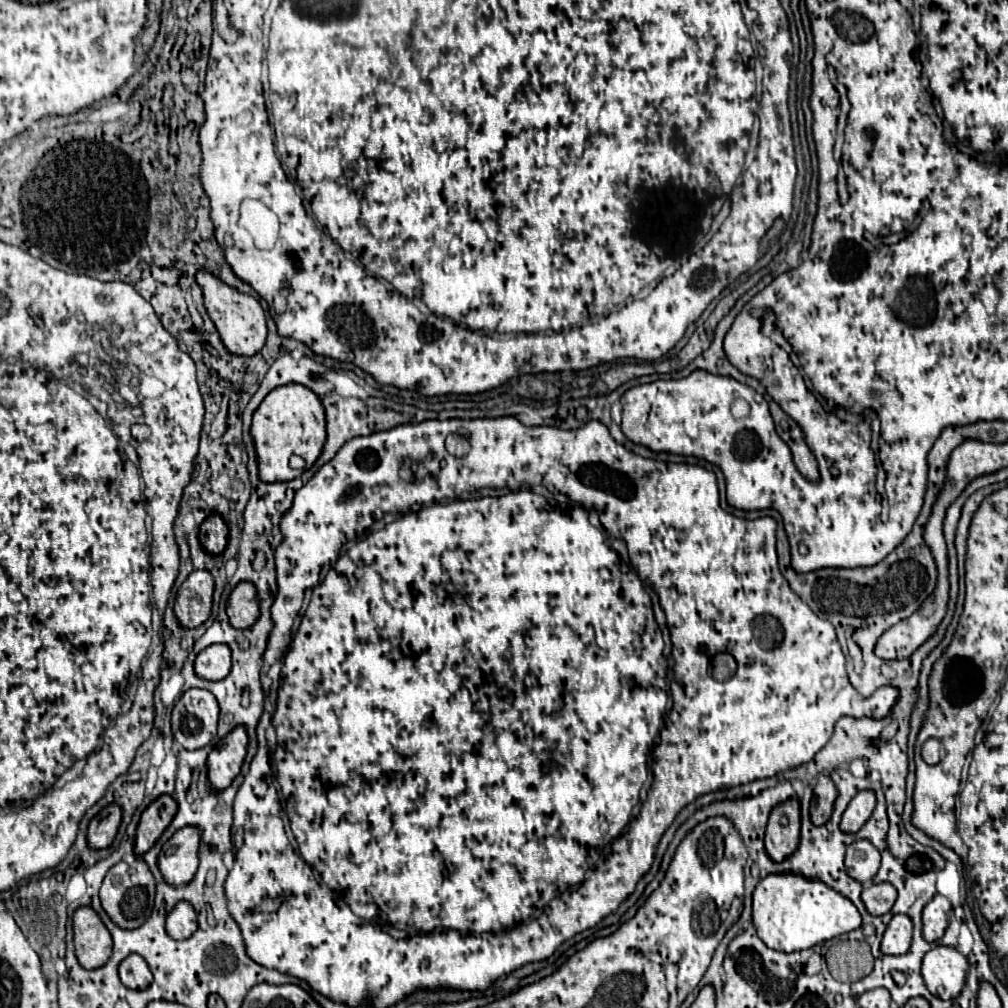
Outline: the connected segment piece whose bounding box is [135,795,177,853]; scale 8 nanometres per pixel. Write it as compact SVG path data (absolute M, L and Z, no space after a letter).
M171 795L157 797L141 815L135 839L135 853L145 853L163 835L167 825L177 815L177 801Z

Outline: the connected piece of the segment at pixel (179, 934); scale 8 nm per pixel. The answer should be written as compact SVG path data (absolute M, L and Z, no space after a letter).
M181 901L167 915L167 933L173 939L187 939L197 931L197 913L191 903Z

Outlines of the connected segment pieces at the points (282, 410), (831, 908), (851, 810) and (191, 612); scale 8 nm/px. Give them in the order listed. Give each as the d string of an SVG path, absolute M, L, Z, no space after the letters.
M299 383L281 385L279 389L273 389L259 409L253 415L251 435L257 449L257 461L259 461L259 479L265 483L275 481L291 481L301 475L301 471L289 467L289 457L299 455L307 461L307 467L311 467L327 441L327 421L325 421L325 407L317 393L307 389Z
M771 873L753 891L753 925L767 947L793 953L859 929L861 913L845 895L823 881L797 873Z
M871 789L859 791L851 799L851 803L847 805L847 809L843 813L841 829L845 833L857 833L867 823L867 819L871 817L871 813L875 809L875 803L877 803L877 797L875 797L875 793Z
M193 571L177 591L175 615L183 627L199 627L211 615L215 581L209 571Z

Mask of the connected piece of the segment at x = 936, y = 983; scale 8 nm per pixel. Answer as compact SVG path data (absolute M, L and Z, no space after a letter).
M937 945L923 957L921 967L927 989L939 999L957 999L969 973L967 957L955 949Z

